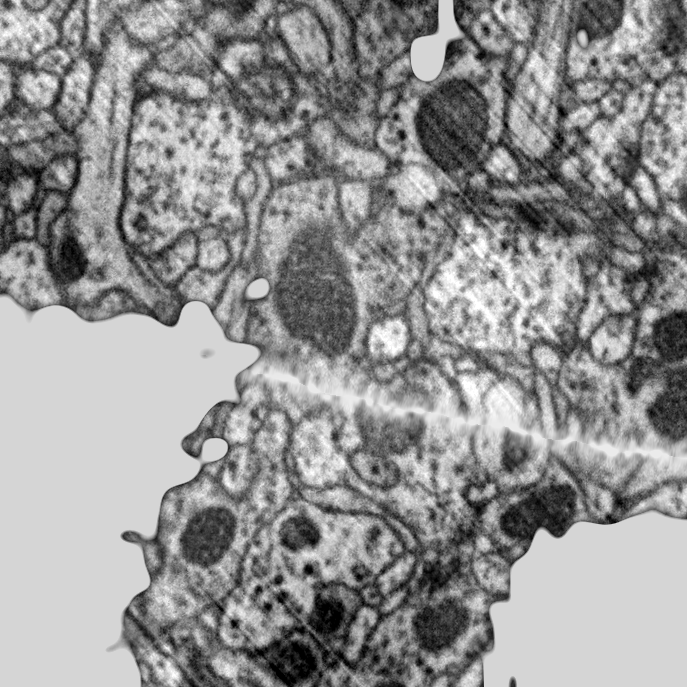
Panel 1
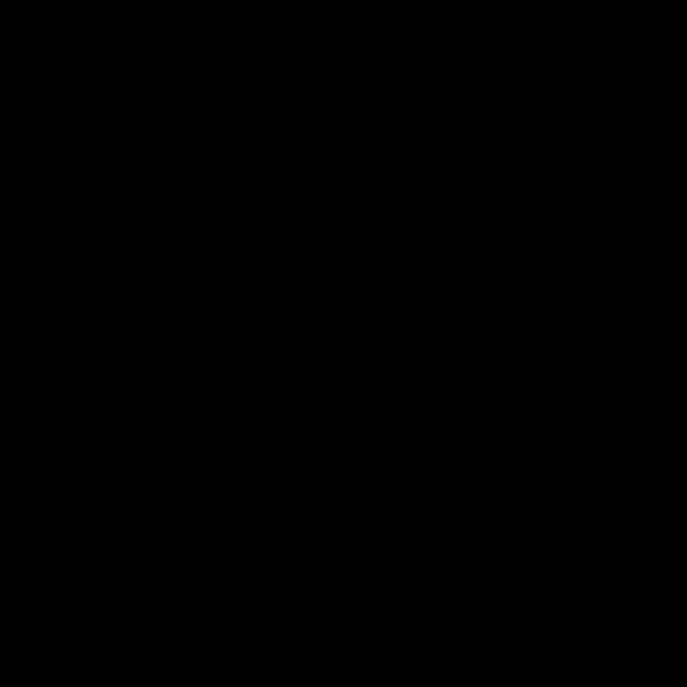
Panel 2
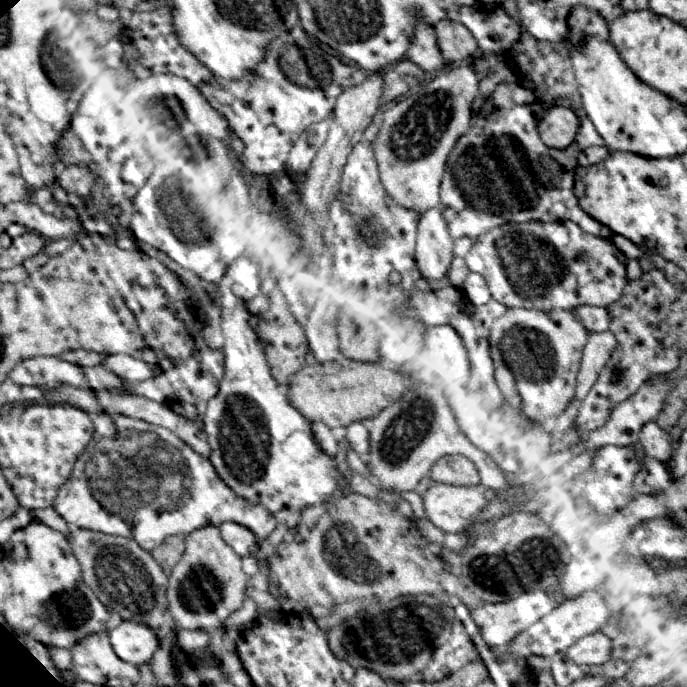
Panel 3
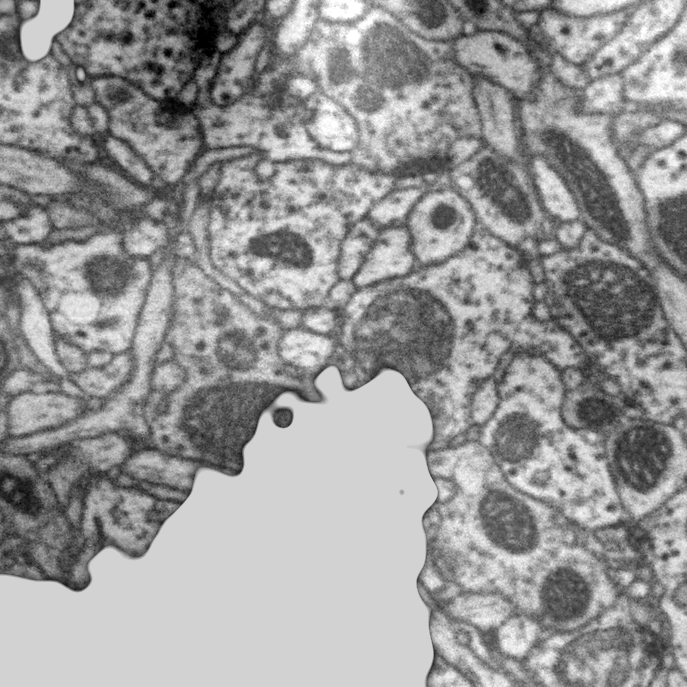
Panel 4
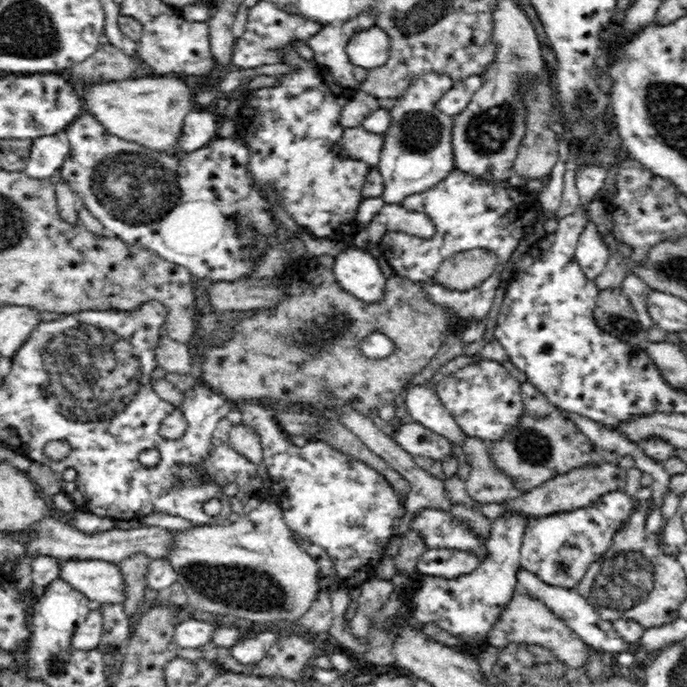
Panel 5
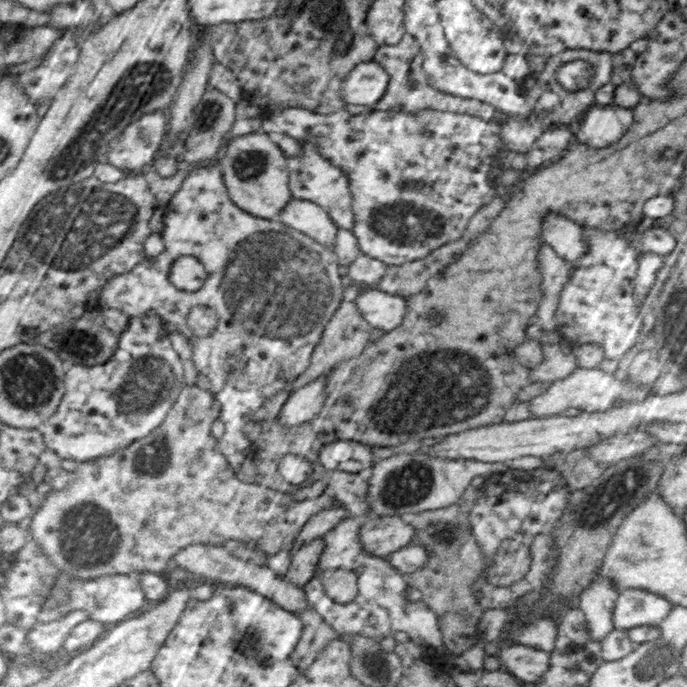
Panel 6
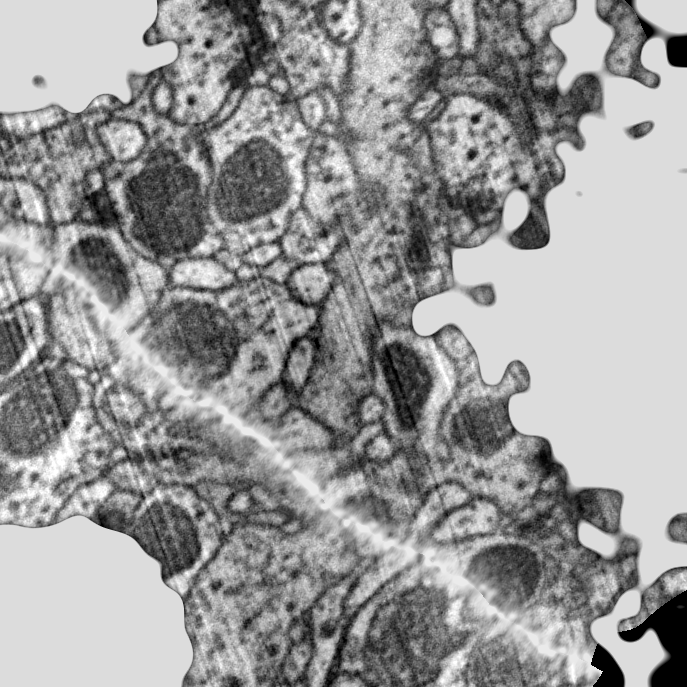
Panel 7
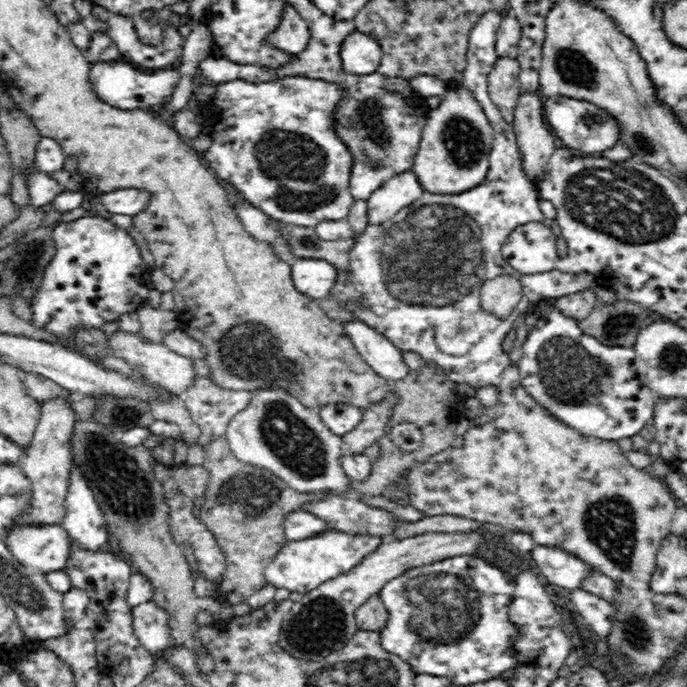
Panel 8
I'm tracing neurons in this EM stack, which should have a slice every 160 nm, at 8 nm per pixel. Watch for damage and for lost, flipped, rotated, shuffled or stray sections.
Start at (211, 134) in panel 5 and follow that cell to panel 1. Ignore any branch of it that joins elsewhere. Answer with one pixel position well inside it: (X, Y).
(498, 162)

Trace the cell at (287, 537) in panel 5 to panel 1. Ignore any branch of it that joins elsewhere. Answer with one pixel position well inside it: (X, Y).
(89, 257)

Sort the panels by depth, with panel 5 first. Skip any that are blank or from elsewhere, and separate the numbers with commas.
5, 1, 4, 6, 8, 7, 3

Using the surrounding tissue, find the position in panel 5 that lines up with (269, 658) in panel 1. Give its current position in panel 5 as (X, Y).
(659, 392)

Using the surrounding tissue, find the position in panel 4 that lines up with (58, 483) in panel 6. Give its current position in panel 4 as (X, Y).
(601, 556)

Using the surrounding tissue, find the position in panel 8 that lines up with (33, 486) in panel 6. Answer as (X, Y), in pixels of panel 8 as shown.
(664, 464)

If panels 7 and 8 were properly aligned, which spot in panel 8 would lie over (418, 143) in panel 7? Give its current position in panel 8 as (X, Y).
(131, 234)

